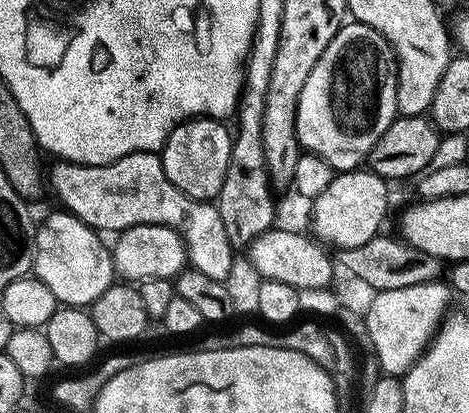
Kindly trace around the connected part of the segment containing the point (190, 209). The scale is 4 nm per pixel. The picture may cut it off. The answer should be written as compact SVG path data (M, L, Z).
M134 152L112 164L72 164L70 162L55 162L49 170L49 184L55 187L64 209L83 220L87 225L104 233L118 234L138 224L160 224L172 228L183 239L187 248L187 259L190 267L201 270L209 278L230 281L231 271L235 268L237 250L229 242L229 234L225 234L225 222L221 222L221 214L214 203L205 200L189 198L169 178L163 169L163 161L153 152Z

